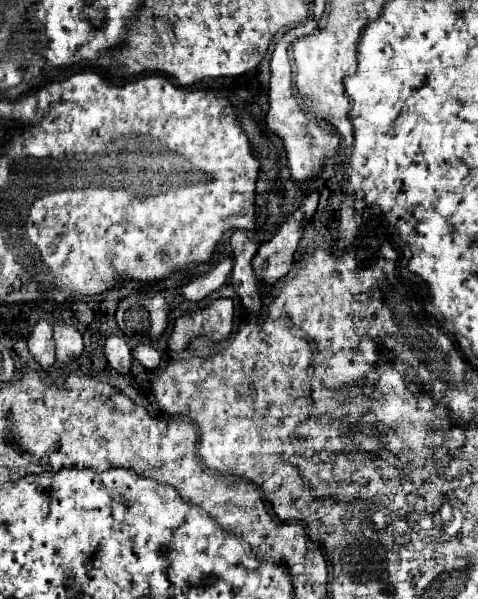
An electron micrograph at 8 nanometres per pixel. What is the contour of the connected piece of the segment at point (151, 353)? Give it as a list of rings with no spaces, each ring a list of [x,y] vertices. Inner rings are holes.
[[[137,345],[133,349],[133,357],[145,367],[145,369],[155,369],[159,365],[159,351],[153,345]]]

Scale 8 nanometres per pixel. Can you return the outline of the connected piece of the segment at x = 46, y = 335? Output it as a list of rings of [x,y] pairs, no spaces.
[[[39,319],[37,325],[33,327],[29,335],[29,351],[35,357],[35,361],[43,367],[49,369],[55,363],[55,343],[53,343],[53,329],[45,319]]]

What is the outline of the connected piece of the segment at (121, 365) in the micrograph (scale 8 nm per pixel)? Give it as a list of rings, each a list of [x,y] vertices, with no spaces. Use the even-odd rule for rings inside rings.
[[[117,335],[107,337],[105,357],[107,357],[109,365],[117,373],[121,373],[121,375],[129,373],[129,367],[131,367],[131,347],[127,345],[127,341],[123,337],[117,337]]]

